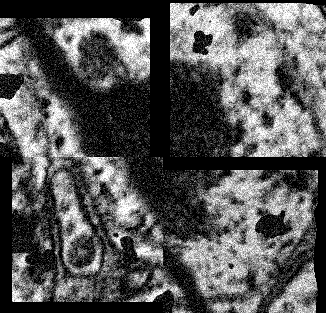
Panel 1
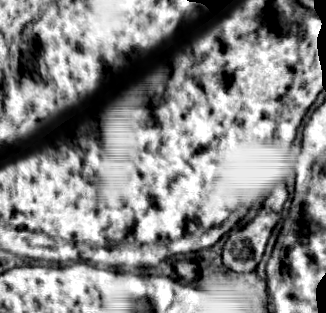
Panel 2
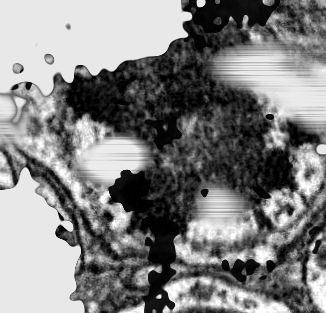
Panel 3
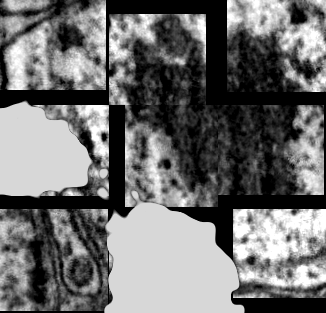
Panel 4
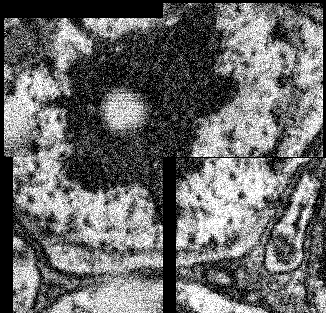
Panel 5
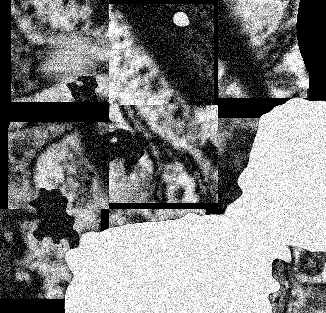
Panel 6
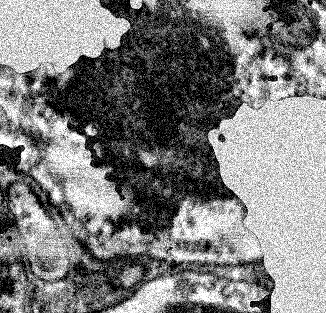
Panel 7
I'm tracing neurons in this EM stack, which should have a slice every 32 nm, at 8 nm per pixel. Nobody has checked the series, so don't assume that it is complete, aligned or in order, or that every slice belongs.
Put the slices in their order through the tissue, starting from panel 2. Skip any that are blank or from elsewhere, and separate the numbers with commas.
2, 1, 4, 5, 6, 7, 3

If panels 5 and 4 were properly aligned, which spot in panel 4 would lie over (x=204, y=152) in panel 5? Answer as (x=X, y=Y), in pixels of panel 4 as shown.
(x=164, y=171)

